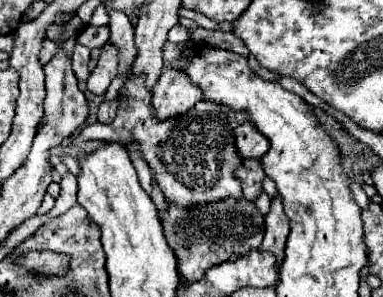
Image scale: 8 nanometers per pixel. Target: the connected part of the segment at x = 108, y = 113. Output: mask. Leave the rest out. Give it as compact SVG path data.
M114 99L114 101L104 101L102 105L100 105L100 109L98 109L98 121L110 121L110 119L114 119L114 115L116 115L116 109L118 109L118 101Z

